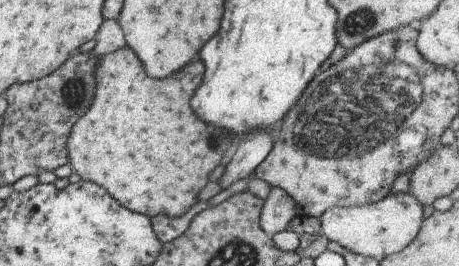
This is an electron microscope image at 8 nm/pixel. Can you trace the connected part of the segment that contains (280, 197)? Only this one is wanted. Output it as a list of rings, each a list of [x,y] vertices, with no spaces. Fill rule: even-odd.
[[[271,187],[271,192],[262,204],[259,226],[265,234],[272,237],[286,229],[296,214],[296,206],[291,196],[287,196],[281,188]]]

